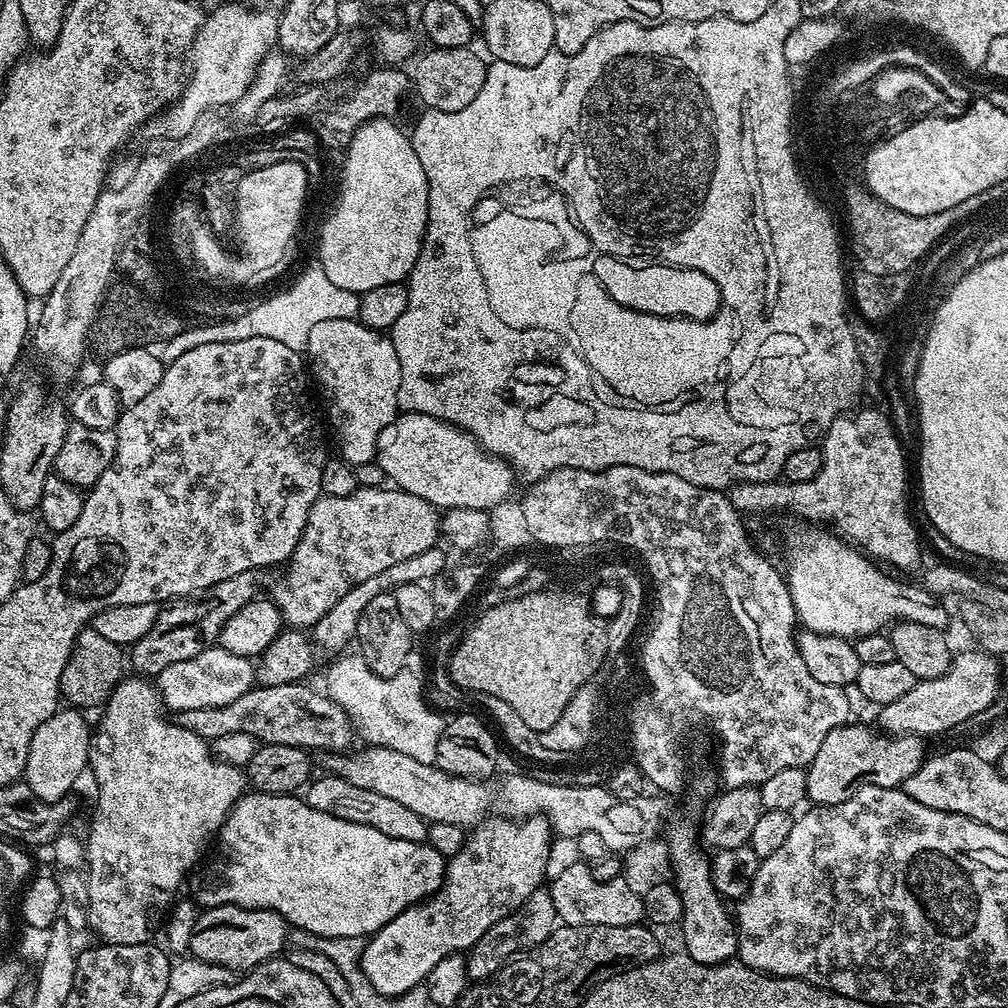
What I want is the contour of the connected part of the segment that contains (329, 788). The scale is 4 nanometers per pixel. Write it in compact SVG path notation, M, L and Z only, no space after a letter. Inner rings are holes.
M317 775L307 785L302 796L307 804L314 806L314 810L322 810L322 814L334 814L334 818L358 822L362 826L374 826L374 830L382 830L382 834L390 838L402 838L406 842L419 844L427 841L429 821L414 814L414 810L401 806L391 798L386 798L386 794L376 794L374 790L364 790L362 786L354 786L354 782L346 782L346 778L341 776L323 775Z

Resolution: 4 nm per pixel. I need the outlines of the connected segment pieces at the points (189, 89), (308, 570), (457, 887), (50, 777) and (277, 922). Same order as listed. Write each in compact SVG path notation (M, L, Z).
M220 4L212 13L209 11L192 43L190 75L187 77L184 91L159 116L148 121L144 128L145 134L152 138L170 138L169 141L178 142L207 117L204 116L207 112L212 112L215 108L224 108L227 104L228 107L235 105L236 100L242 98L242 94L246 94L246 90L251 86L258 66L265 56L277 47L279 21L280 17L275 11L271 12L268 8L247 8L244 4Z
M395 486L358 487L354 494L346 494L342 498L320 496L314 506L310 506L298 546L283 565L284 573L277 578L270 598L278 606L289 629L315 629L319 620L330 610L330 606L334 606L334 602L338 602L338 598L342 598L346 590L366 578L374 578L374 574L382 574L382 570L390 570L390 566L402 562L402 558L414 558L414 554L422 554L422 550L437 547L441 536L442 516L437 508Z
M489 814L479 821L465 835L462 850L447 857L444 869L444 883L439 892L431 897L411 904L402 914L398 914L386 926L372 933L360 954L360 968L366 974L370 986L379 996L405 996L412 989L421 987L434 966L447 955L467 953L469 948L506 914L510 914L530 894L541 887L540 875L548 868L548 855L552 852L551 840L554 833L548 819L542 814L523 818L509 818L503 814Z
M71 706L61 707L50 718L46 718L46 722L42 722L42 726L38 726L38 730L34 730L34 738L30 738L30 755L26 760L26 770L24 771L23 783L30 786L30 790L42 802L54 802L69 795L76 784L76 779L80 775L85 775L88 768L88 745L90 743L90 724L84 721L85 713Z
M227 904L217 908L205 908L196 917L194 934L190 938L188 952L207 964L217 964L234 974L258 967L262 962L279 957L288 940L290 925L274 910L243 908Z

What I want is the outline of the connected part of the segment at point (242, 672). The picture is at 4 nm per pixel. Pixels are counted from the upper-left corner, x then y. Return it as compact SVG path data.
M219 646L202 649L186 662L174 662L166 666L154 683L160 690L160 697L169 713L179 714L182 710L198 710L201 706L226 706L234 698L242 698L256 684L256 669L246 656L230 654L230 650Z

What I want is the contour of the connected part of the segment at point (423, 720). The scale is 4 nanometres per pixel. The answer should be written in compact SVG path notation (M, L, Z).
M341 655L337 659L341 660L328 668L328 697L346 710L353 725L362 730L362 736L368 739L365 741L369 745L402 750L402 754L410 754L410 758L418 758L418 762L435 764L446 720L426 699L425 685L420 685L419 678L411 670L399 672L397 676L379 676L370 670L363 655L348 655Z

